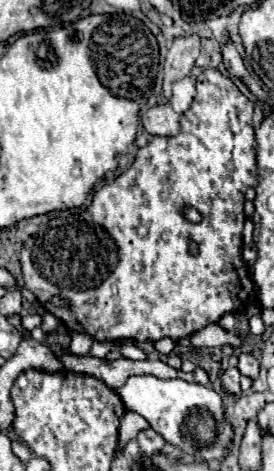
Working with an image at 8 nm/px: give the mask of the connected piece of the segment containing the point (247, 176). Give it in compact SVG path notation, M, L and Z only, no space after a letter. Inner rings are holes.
M204 70L198 76L196 82L196 96L194 102L190 104L190 108L182 114L182 130L176 136L156 136L152 138L144 148L138 150L134 164L122 172L114 182L102 186L96 194L92 204L82 210L82 212L56 212L50 216L48 228L38 232L36 236L32 236L22 252L20 252L20 262L22 262L22 274L24 274L24 282L26 288L38 298L38 302L50 312L54 314L58 320L62 320L66 324L68 330L72 332L84 332L90 334L94 340L98 342L116 342L116 340L150 340L156 342L164 336L172 338L172 340L180 340L186 336L192 336L194 332L198 332L200 328L218 322L224 314L228 312L236 312L236 310L244 310L254 296L254 284L250 280L248 268L242 260L242 228L244 228L244 194L246 190L254 184L256 186L256 178L258 178L258 168L256 168L256 140L254 140L254 126L252 126L252 108L254 104L238 90L238 86L224 76L220 70ZM184 208L194 208L202 214L202 220L198 224L192 224L184 218L182 210ZM190 242L198 244L198 254L192 256L190 254ZM54 296L62 296L68 300L68 306L54 306L50 300Z

